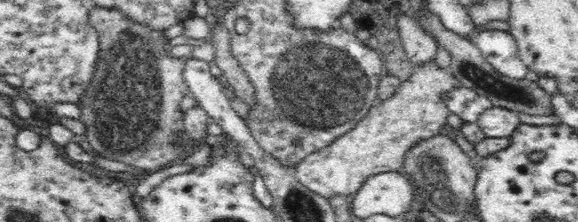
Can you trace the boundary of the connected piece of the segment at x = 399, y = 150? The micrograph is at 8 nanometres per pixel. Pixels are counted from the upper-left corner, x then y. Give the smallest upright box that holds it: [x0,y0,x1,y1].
[293,60,461,199]

